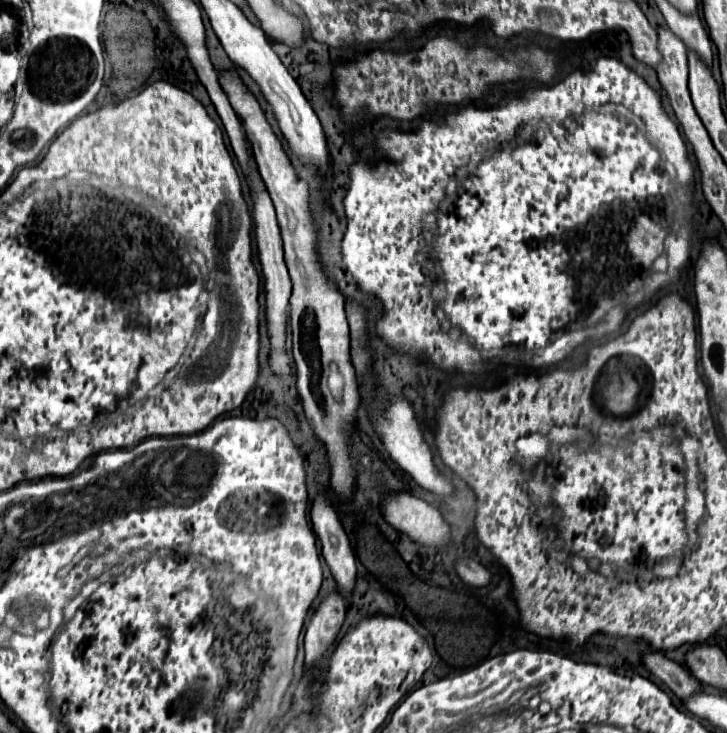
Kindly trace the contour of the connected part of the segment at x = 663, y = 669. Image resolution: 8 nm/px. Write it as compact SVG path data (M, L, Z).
M650 653L644 657L644 665L660 679L668 685L668 689L680 699L686 701L690 695L696 695L702 685L700 681L688 673L682 665L666 659L662 653Z

